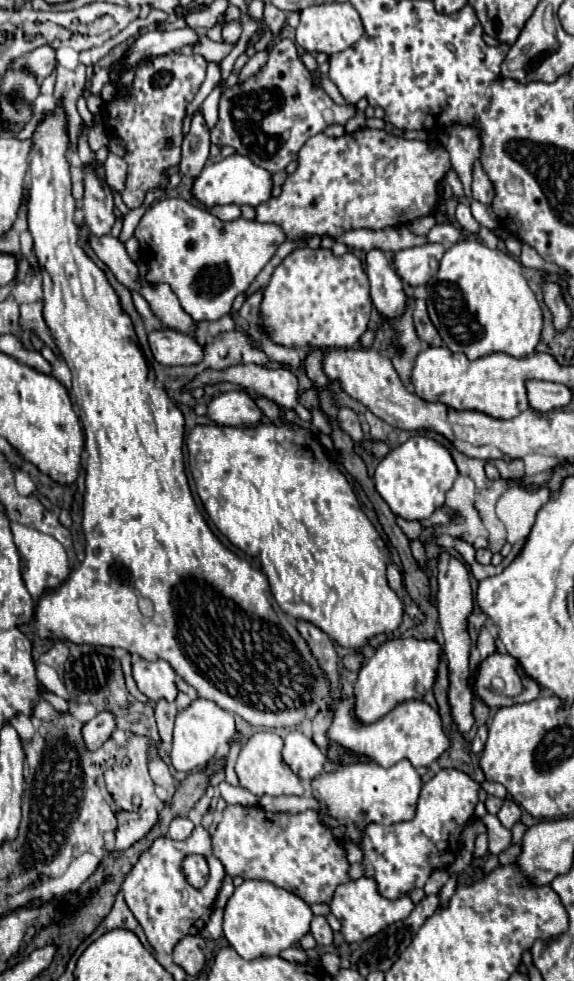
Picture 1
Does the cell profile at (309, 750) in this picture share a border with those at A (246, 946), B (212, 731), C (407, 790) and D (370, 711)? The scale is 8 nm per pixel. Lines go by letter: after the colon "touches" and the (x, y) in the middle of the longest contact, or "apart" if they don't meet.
A: apart
B: apart
C: touches (315, 776)
D: apart

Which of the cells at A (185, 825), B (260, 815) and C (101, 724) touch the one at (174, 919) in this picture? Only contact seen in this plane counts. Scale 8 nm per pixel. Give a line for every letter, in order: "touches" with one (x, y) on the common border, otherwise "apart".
A: touches (182, 839)
B: touches (217, 857)
C: apart

